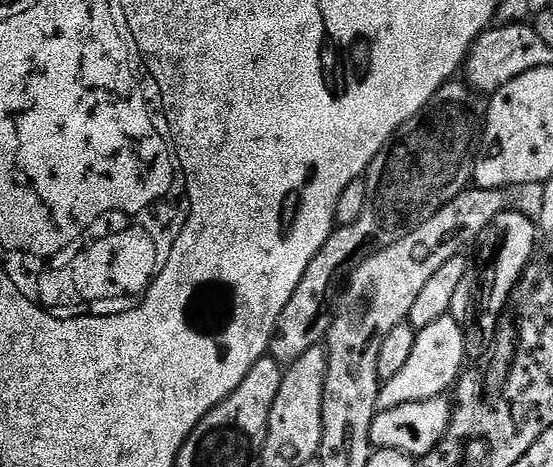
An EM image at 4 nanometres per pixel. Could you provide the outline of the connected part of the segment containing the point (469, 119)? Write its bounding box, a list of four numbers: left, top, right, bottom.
[270,80,488,364]

